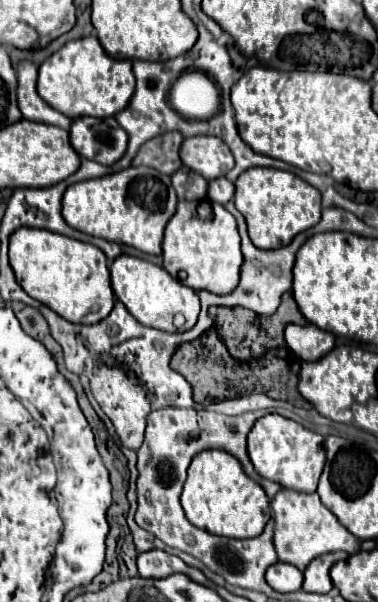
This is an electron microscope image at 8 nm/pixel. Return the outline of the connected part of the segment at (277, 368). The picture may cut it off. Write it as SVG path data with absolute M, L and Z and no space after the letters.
M214 328L206 330L200 338L178 346L178 350L174 352L170 366L182 374L192 390L194 390L194 400L198 404L210 404L210 402L218 402L218 400L230 400L230 398L238 398L238 396L246 396L252 392L262 392L270 398L278 398L278 400L286 400L292 402L294 406L306 408L310 410L312 404L306 402L302 398L302 394L298 392L298 372L300 372L300 362L298 358L294 358L294 354L290 354L290 350L286 348L270 348L266 350L266 356L262 358L252 358L252 360L236 360L228 354L224 342L220 340L220 336L216 334Z

